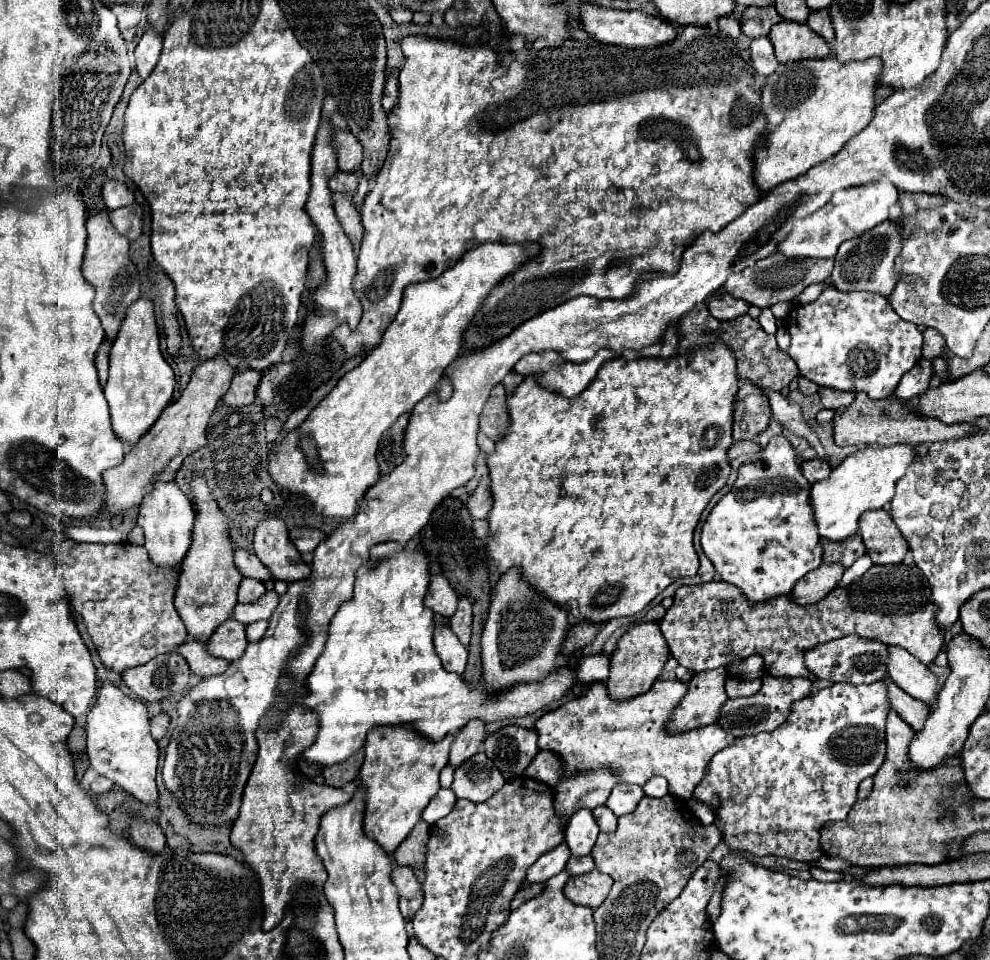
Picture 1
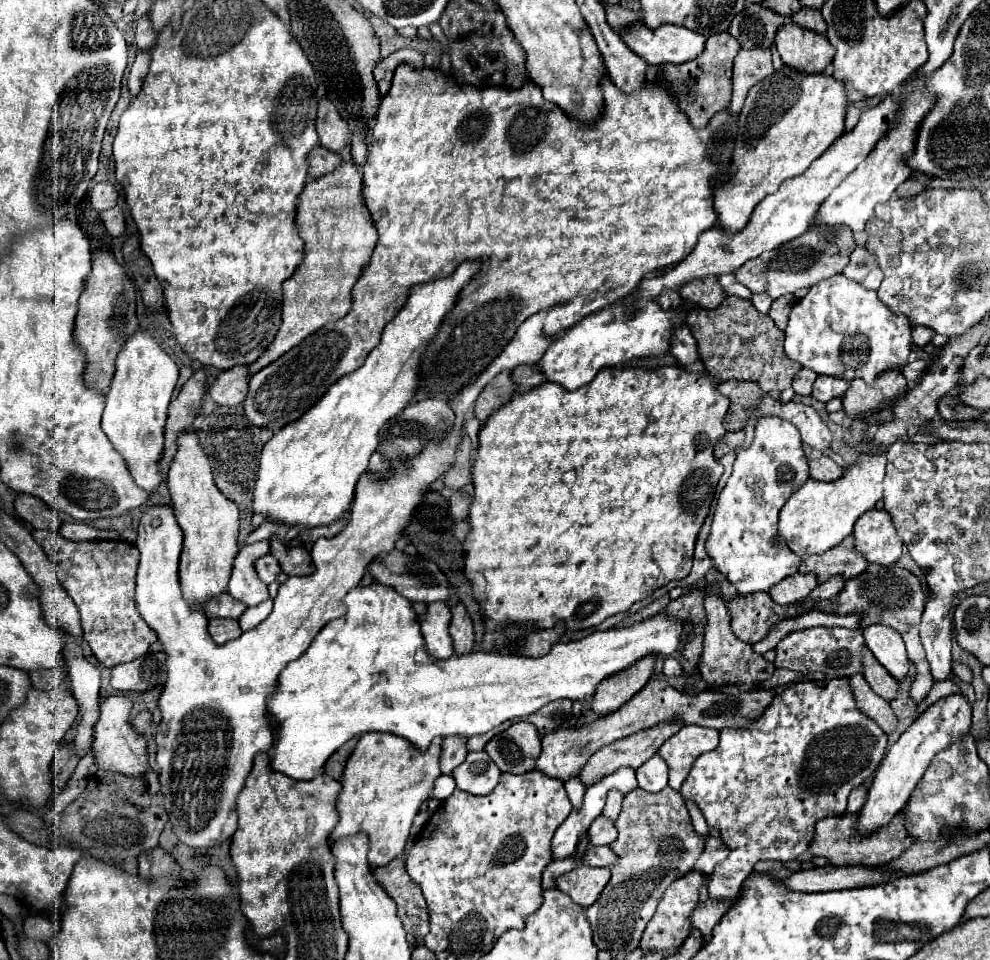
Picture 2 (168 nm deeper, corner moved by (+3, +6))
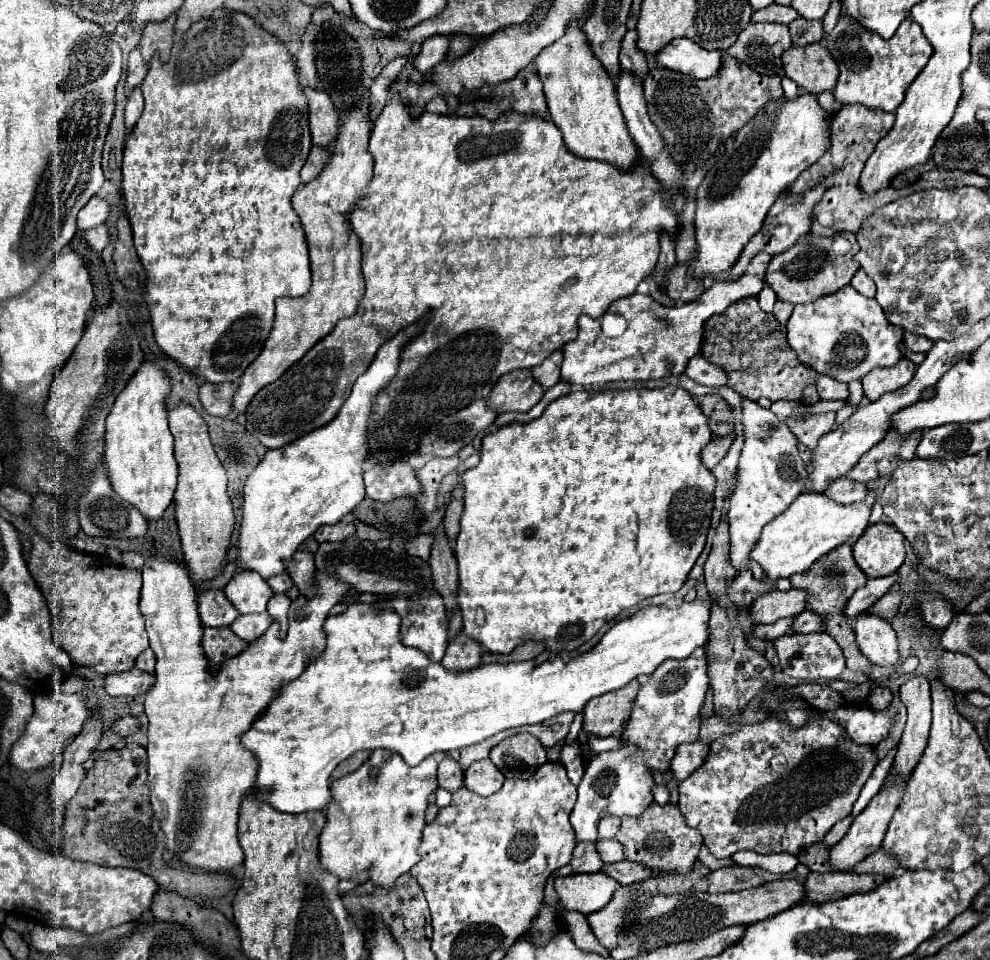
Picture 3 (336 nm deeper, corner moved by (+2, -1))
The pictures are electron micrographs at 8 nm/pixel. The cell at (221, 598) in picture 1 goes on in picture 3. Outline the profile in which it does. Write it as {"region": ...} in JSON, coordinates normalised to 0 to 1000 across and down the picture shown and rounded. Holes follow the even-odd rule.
{"region":[[[183,419],[177,425],[171,425],[171,446],[173,452],[177,454],[177,479],[181,483],[181,504],[177,510],[177,538],[181,546],[181,558],[183,558],[183,571],[187,577],[187,583],[191,588],[193,604],[197,608],[203,608],[205,604],[215,604],[221,600],[227,592],[227,579],[231,571],[231,560],[237,550],[237,538],[235,538],[235,527],[229,517],[229,494],[227,488],[223,485],[215,463],[209,452],[209,442],[207,438],[187,419]]]}

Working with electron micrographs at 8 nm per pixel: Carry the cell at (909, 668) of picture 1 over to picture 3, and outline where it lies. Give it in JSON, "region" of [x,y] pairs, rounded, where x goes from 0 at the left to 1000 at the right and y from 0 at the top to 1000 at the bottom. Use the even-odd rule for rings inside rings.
{"region":[[[868,640],[864,646],[864,669],[872,683],[886,694],[900,696],[908,692],[906,663],[900,648],[884,642],[884,640]]]}

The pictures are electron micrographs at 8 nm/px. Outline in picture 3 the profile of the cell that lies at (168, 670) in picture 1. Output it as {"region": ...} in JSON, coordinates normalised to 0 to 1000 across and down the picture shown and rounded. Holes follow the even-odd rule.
{"region":[[[132,696],[128,700],[106,704],[106,719],[110,725],[136,725],[146,723],[155,715],[155,702]]]}

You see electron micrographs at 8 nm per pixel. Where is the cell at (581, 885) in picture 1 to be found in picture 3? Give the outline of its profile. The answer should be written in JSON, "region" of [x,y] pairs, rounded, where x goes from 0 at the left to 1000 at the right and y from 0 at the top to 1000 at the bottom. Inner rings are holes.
{"region":[[[611,908],[603,910],[577,910],[561,915],[561,927],[571,948],[583,948],[587,952],[599,952],[607,948],[625,925],[625,919]]]}

